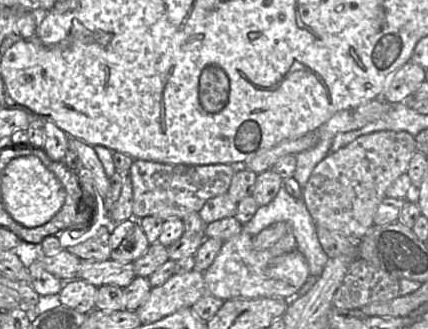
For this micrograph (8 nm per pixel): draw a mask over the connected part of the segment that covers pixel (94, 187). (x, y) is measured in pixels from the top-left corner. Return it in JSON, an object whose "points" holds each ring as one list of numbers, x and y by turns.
{"points":[[69,137,68,147,68,149,75,151,81,160,83,167,78,172,77,178,83,190,90,197,93,212,95,196,100,195,105,200,109,189,109,178,92,145,77,138]]}

